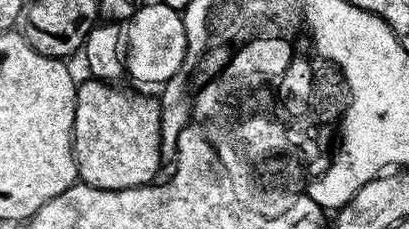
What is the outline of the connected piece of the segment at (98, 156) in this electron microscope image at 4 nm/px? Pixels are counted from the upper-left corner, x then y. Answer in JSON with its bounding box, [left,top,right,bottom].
[73,79,162,189]

